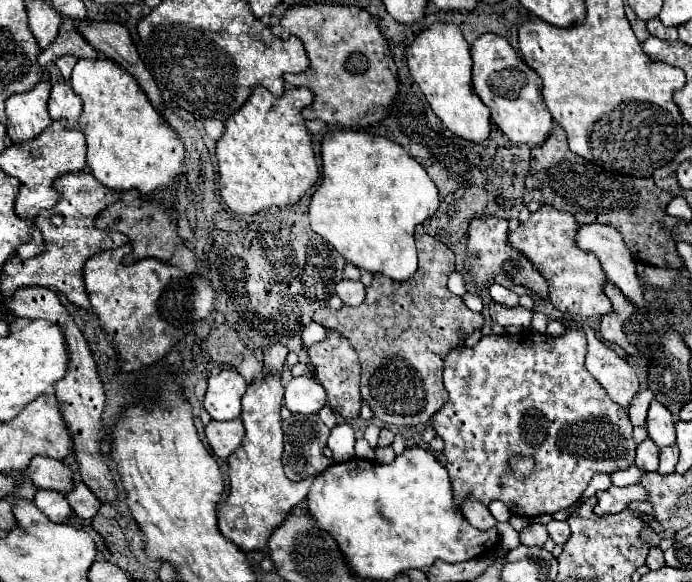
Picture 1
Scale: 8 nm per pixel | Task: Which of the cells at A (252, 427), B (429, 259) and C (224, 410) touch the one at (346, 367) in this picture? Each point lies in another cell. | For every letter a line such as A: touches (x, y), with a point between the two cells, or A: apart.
A: apart
B: touches (357, 357)
C: apart

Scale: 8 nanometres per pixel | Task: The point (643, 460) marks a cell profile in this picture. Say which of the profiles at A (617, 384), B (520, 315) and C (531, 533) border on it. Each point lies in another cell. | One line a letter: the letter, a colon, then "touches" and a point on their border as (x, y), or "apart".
A: apart
B: apart
C: apart

